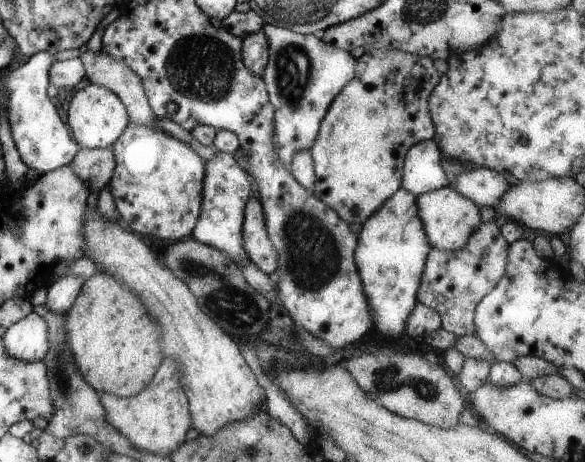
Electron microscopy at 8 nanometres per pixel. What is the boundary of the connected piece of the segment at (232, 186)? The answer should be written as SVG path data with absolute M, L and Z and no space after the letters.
M217 152L213 159L206 161L206 176L203 182L201 213L194 225L191 237L208 246L222 251L234 262L246 263L249 256L243 245L242 225L245 204L250 200L251 176L237 163L234 155Z

